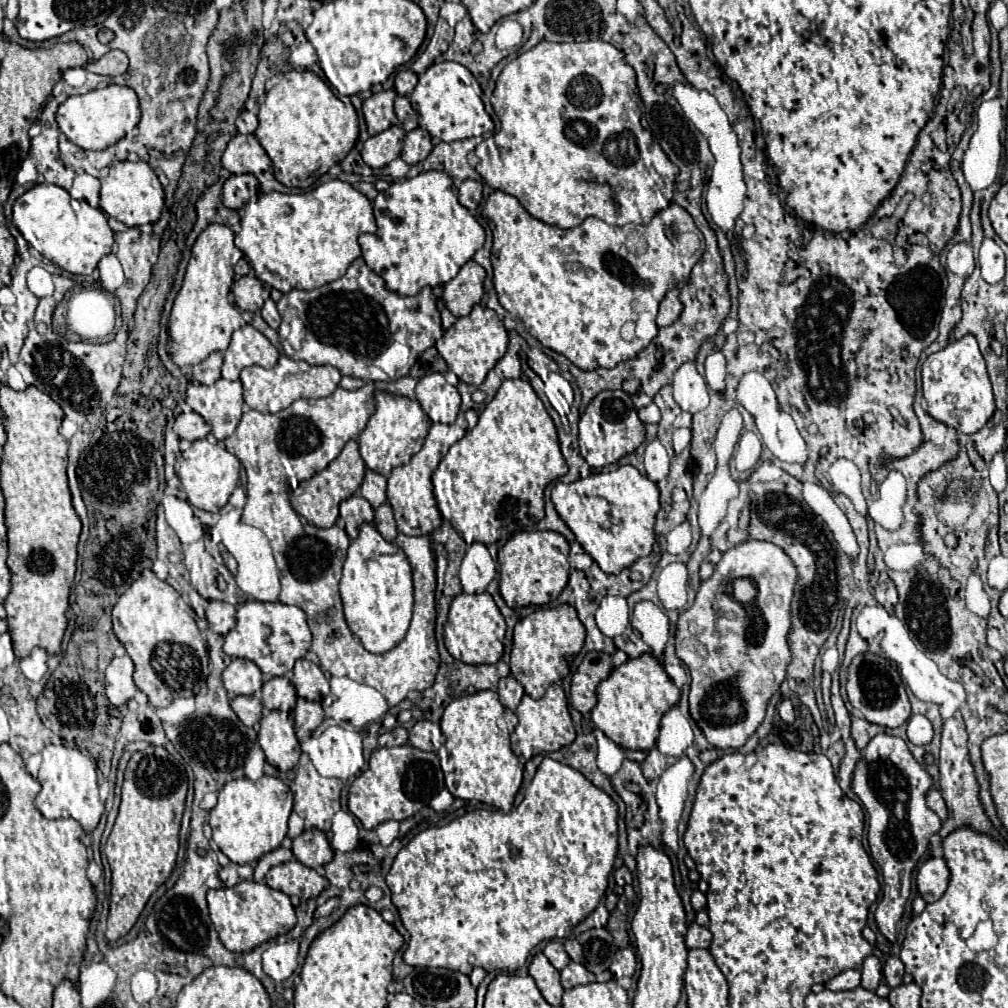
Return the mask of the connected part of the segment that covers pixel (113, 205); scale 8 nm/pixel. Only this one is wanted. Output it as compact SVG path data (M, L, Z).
M118 162L108 168L108 174L100 180L100 208L116 218L118 222L124 222L126 226L142 226L142 224L154 224L160 218L160 212L164 208L164 190L158 180L158 176L152 172L148 162Z

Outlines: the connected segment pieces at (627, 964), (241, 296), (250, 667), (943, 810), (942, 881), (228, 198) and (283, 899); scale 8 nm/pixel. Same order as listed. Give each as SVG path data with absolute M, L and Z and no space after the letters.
M622 948L614 956L610 972L614 974L614 978L622 978L622 976L632 976L634 968L636 968L636 954L634 954L634 950L632 948Z
M248 274L242 276L234 288L232 288L236 306L240 310L250 310L250 312L258 312L260 306L270 298L270 286L260 282L256 276Z
M234 658L228 668L222 672L224 688L230 696L240 694L256 694L262 686L262 672L254 662L248 662L244 658Z
M932 790L932 794L928 794L928 806L930 806L942 820L948 818L946 802L944 802L944 798L942 798L942 794L940 794L938 790Z
M930 858L918 870L918 890L926 902L936 902L948 888L950 870L944 858Z
M242 174L242 176L230 176L224 182L222 188L222 202L226 208L232 210L240 210L248 200L250 200L250 188L248 188L248 178L252 178L250 174Z
M254 880L238 882L232 888L208 890L208 908L222 944L230 952L238 952L238 954L250 952L262 942L268 942L280 934L286 934L296 924L296 914L290 898L284 892Z

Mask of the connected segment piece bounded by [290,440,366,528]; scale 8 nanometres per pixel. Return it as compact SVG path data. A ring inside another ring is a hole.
M348 440L346 446L342 448L342 452L338 454L338 458L334 458L326 466L326 470L320 470L310 480L300 482L300 486L290 496L292 508L302 518L306 518L310 524L320 526L320 528L330 528L336 522L336 518L338 518L338 504L344 498L352 496L360 488L364 472L366 472L366 466L364 466L364 460L362 460L362 456L358 452L358 442L356 440Z

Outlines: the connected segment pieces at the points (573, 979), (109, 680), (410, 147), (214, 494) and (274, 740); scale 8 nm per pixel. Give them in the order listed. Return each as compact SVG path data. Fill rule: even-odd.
M570 962L562 970L562 986L564 986L564 990L570 990L570 988L574 988L578 984L590 984L594 980L596 980L596 976L590 970L586 970L584 966L576 964L576 962Z
M128 656L112 658L112 662L106 668L106 696L110 704L120 708L134 698L138 688L132 680L132 672L134 672L134 664Z
M416 128L406 134L400 158L410 166L414 166L414 164L420 164L430 154L430 150L432 150L430 134L424 128Z
M196 440L196 442L192 442L192 446L186 452L182 452L182 458L176 466L176 474L186 492L186 500L194 508L200 508L206 512L220 512L220 508L228 502L232 490L238 484L240 460L220 444Z
M278 710L266 712L260 720L258 742L266 754L268 764L278 768L280 772L288 772L298 764L302 752L290 716L280 714Z

